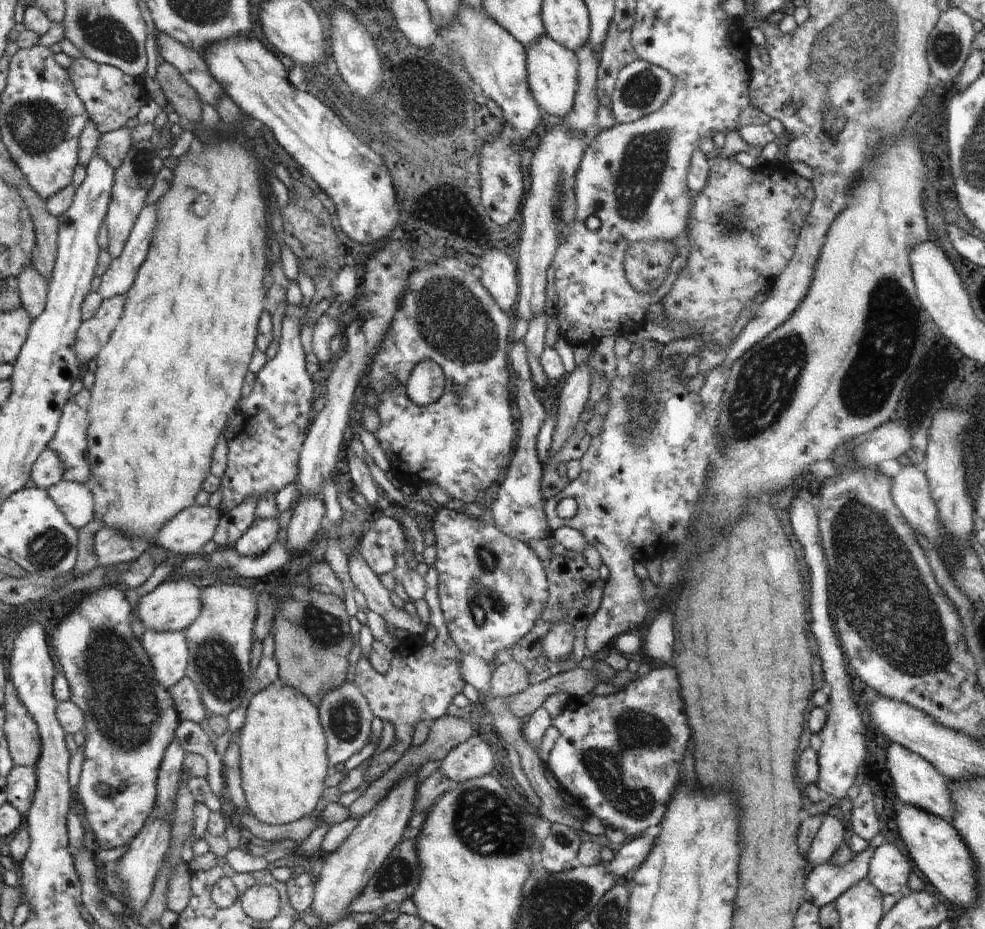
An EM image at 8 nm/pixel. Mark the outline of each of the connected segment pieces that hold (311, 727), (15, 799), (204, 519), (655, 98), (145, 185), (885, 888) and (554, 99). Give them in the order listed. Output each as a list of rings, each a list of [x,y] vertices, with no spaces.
[[[280,681],[254,693],[238,743],[241,785],[250,813],[264,824],[288,824],[314,812],[322,801],[330,762],[318,709],[306,696]]]
[[[14,765],[7,774],[6,782],[7,802],[22,815],[26,814],[37,787],[34,768]]]
[[[194,504],[189,506],[181,510],[176,516],[173,516],[172,519],[167,520],[163,527],[160,527],[155,536],[155,542],[160,547],[170,550],[173,556],[198,557],[198,551],[202,546],[213,539],[221,515],[219,509],[212,508],[209,505]]]
[[[638,58],[620,69],[609,107],[616,125],[637,121],[640,117],[656,112],[670,96],[674,86],[674,75],[656,64],[648,64]]]
[[[136,141],[128,149],[123,163],[115,169],[115,182],[111,190],[110,202],[105,216],[109,245],[108,252],[115,258],[120,256],[138,215],[144,210],[146,196],[152,188],[158,173],[164,171],[163,162],[156,156],[156,148],[151,141]]]
[[[883,844],[873,850],[867,872],[867,880],[882,894],[902,892],[909,882],[910,862],[892,844]]]
[[[548,35],[541,36],[526,47],[527,81],[538,106],[552,116],[564,118],[573,107],[577,87],[578,61],[573,50],[564,48]]]

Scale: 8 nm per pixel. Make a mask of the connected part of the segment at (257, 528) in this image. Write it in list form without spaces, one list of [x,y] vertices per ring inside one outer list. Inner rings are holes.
[[[256,519],[233,547],[244,556],[263,553],[278,539],[282,523],[282,519]]]

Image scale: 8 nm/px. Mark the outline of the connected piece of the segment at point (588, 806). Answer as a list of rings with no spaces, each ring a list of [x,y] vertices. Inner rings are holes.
[[[654,666],[652,670],[641,679],[632,679],[630,684],[616,693],[609,695],[596,695],[590,693],[583,697],[571,695],[564,710],[551,717],[551,724],[558,729],[560,737],[556,740],[554,747],[550,751],[549,758],[546,762],[547,768],[552,771],[556,780],[560,783],[560,790],[564,790],[576,800],[577,806],[588,816],[596,816],[605,827],[610,827],[622,831],[630,838],[640,836],[648,826],[656,826],[662,820],[662,812],[665,811],[666,804],[678,784],[680,778],[680,762],[682,762],[682,754],[688,746],[688,738],[690,738],[690,728],[686,726],[686,714],[682,712],[682,700],[680,700],[680,686],[678,686],[678,678],[676,672],[670,667]]]

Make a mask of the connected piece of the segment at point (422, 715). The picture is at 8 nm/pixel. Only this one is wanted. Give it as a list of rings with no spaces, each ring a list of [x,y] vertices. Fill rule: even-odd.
[[[435,566],[429,568],[428,572],[424,575],[424,581],[426,583],[424,599],[429,606],[431,620],[434,624],[437,624],[438,627],[438,634],[434,643],[428,644],[424,639],[418,638],[418,642],[420,642],[420,646],[418,646],[416,640],[414,640],[414,644],[410,644],[410,648],[414,646],[414,650],[418,651],[412,653],[407,652],[406,654],[401,655],[396,652],[395,657],[392,659],[390,670],[385,675],[378,674],[364,655],[359,658],[356,665],[353,681],[359,686],[362,694],[366,697],[367,703],[374,716],[378,716],[378,718],[383,721],[388,720],[388,722],[394,726],[395,730],[393,743],[384,752],[370,757],[367,760],[367,767],[364,773],[365,785],[372,784],[385,770],[388,770],[391,767],[393,762],[400,760],[403,754],[411,747],[412,735],[417,722],[424,720],[424,722],[431,723],[446,715],[448,706],[452,704],[452,698],[454,698],[456,694],[462,692],[462,687],[465,685],[465,682],[462,680],[459,673],[459,662],[464,654],[462,654],[461,650],[450,638],[446,623],[442,620],[443,612],[438,596],[438,572],[436,572]]]

